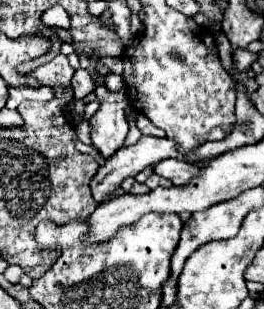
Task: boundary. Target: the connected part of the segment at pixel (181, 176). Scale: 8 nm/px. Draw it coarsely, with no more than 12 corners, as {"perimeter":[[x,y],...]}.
{"perimeter":[[163,159],[155,173],[173,185],[189,185],[197,165],[185,159]]}

